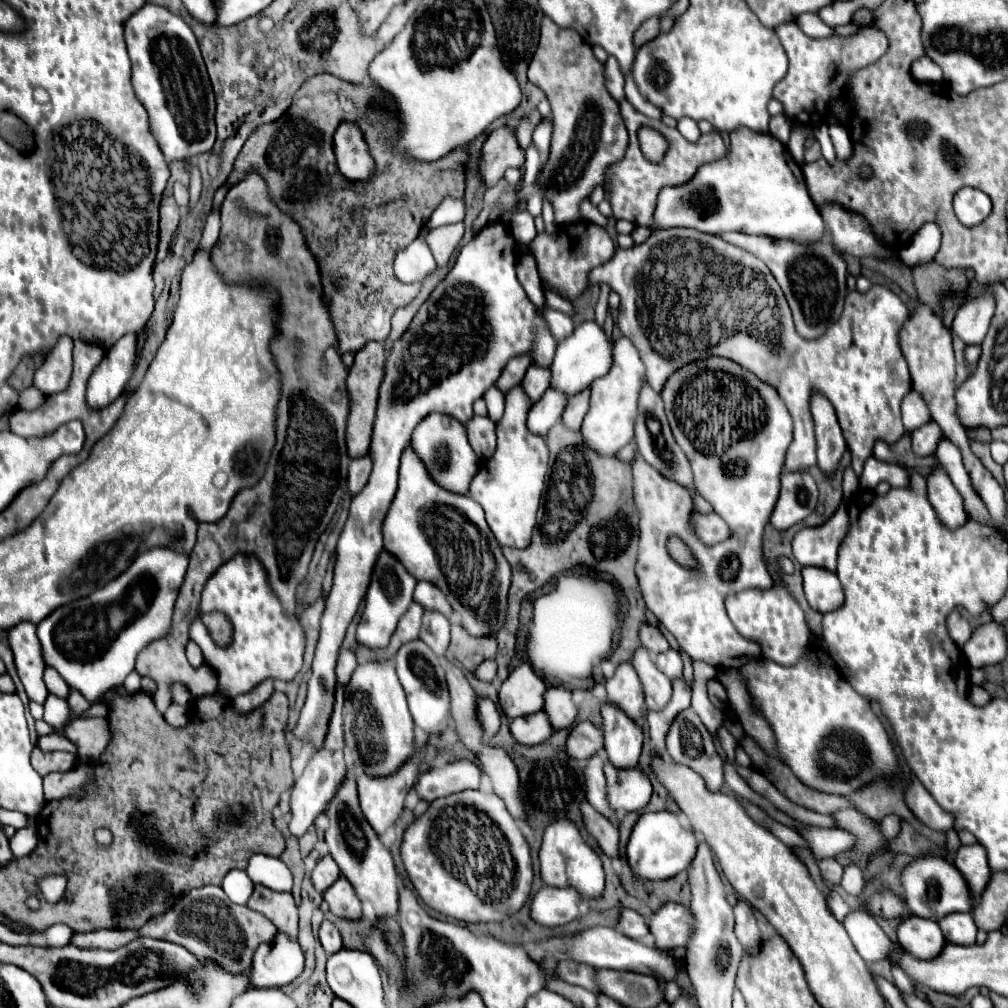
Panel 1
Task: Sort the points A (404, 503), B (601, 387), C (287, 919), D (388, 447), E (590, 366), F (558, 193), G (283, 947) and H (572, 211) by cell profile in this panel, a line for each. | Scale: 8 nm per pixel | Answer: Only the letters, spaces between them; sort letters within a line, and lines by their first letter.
A
B
C
D
E
F H
G

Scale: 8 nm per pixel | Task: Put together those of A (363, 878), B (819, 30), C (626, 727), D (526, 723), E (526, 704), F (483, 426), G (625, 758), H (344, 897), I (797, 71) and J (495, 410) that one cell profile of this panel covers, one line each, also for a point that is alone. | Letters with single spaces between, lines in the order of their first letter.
A
B
C G
D
E
F
H
I
J

